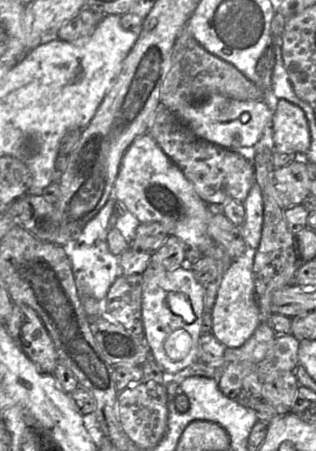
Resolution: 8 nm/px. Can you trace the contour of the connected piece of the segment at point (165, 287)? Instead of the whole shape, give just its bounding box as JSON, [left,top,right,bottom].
[141,266,205,376]

